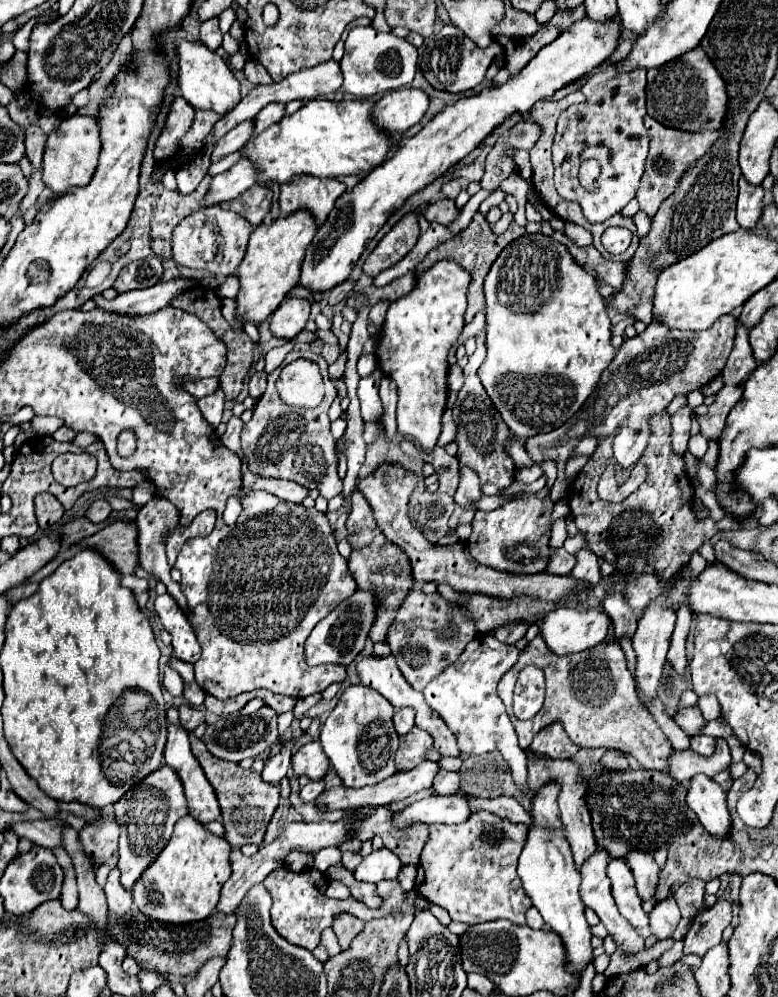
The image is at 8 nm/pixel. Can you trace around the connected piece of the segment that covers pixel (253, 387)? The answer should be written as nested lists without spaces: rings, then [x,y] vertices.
[[[265,371],[254,372],[254,374],[250,376],[248,390],[250,390],[250,396],[252,396],[252,398],[256,398],[256,400],[258,400],[258,398],[262,396],[262,392],[266,390],[267,376],[268,374]]]

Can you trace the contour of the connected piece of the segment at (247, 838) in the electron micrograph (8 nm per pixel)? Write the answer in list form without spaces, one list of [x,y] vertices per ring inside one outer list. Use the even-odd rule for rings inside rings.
[[[190,732],[190,742],[192,742],[192,752],[194,752],[196,760],[204,768],[204,772],[218,796],[218,804],[222,810],[222,824],[226,830],[226,834],[224,834],[226,842],[232,848],[240,848],[244,844],[260,846],[264,840],[264,834],[266,834],[266,826],[280,800],[280,784],[266,784],[258,772],[244,770],[234,762],[214,758],[206,750],[204,742],[198,740],[192,732]]]

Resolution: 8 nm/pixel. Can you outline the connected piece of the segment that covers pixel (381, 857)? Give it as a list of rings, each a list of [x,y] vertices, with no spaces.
[[[382,848],[378,852],[372,852],[360,862],[360,866],[354,870],[354,878],[358,882],[372,882],[372,884],[380,880],[396,880],[400,868],[402,868],[400,858],[388,848]]]

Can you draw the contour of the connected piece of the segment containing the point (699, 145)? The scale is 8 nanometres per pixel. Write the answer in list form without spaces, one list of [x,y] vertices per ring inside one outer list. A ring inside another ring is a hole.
[[[650,116],[644,118],[644,126],[648,128],[648,136],[650,136],[650,152],[646,158],[646,170],[644,170],[640,188],[636,192],[636,200],[640,204],[640,210],[646,212],[648,218],[652,218],[658,212],[660,204],[674,194],[678,180],[682,180],[682,176],[686,174],[686,168],[692,168],[702,156],[706,156],[706,152],[710,152],[718,134],[716,132],[698,132],[698,134],[678,132],[672,128],[664,128],[660,122],[656,122]]]

